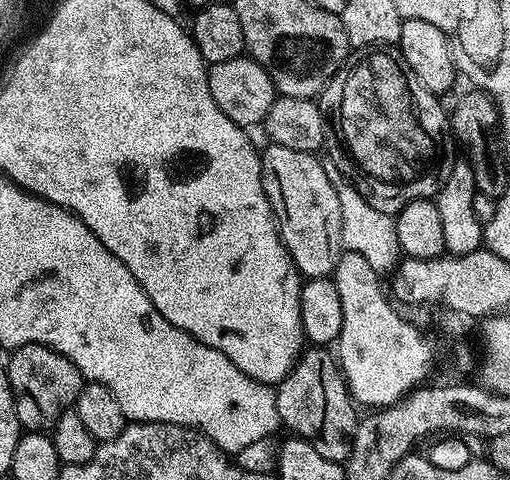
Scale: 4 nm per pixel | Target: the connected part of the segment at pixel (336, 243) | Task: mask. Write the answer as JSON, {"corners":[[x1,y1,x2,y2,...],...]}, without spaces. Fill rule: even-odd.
{"corners":[[272,143,265,147,260,152,262,185,284,246,303,277,329,277,344,251,336,186,328,182,328,174,324,174,324,166,315,153,288,150,288,146]]}

